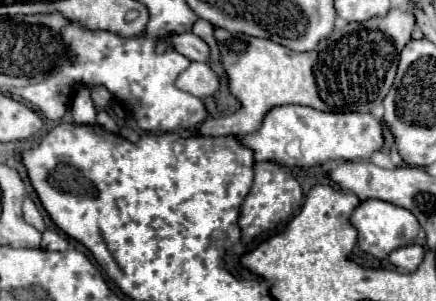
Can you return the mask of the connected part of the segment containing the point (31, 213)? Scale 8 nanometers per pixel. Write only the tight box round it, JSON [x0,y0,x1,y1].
[24,197,46,233]

